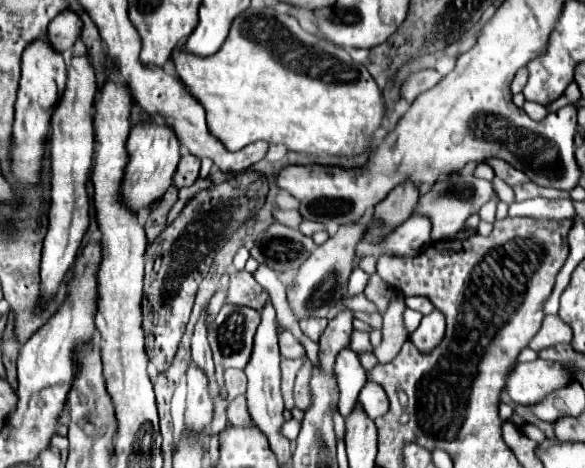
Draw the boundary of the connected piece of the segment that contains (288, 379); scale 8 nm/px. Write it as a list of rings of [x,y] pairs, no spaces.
[[[305,356],[297,358],[297,360],[287,360],[281,358],[281,374],[283,374],[283,382],[281,382],[281,390],[283,390],[283,400],[285,400],[285,408],[293,410],[295,407],[293,388],[297,375],[297,370],[303,366]]]

